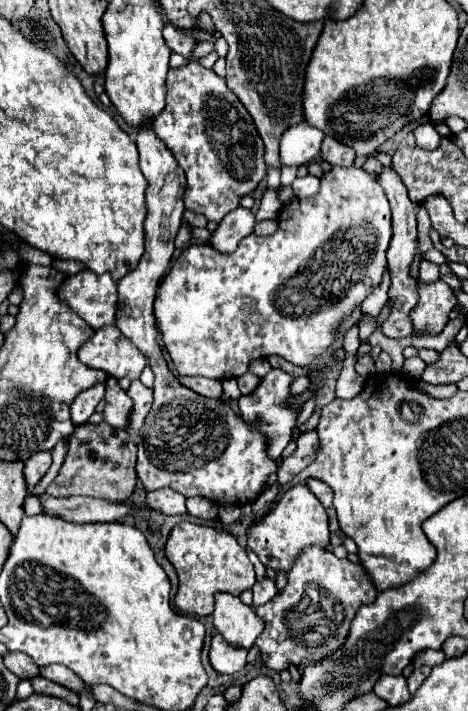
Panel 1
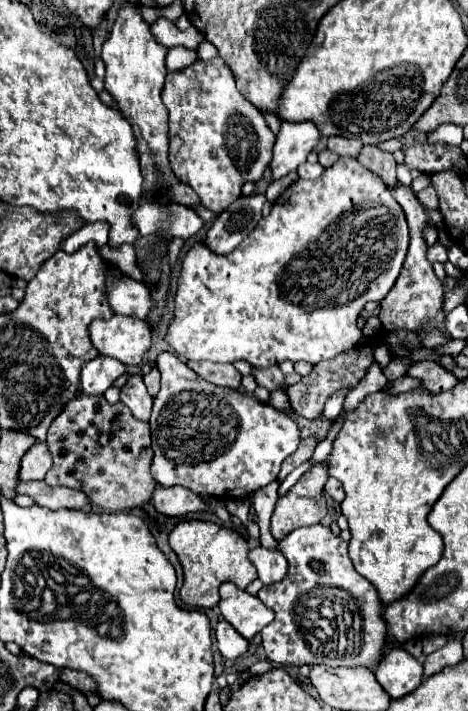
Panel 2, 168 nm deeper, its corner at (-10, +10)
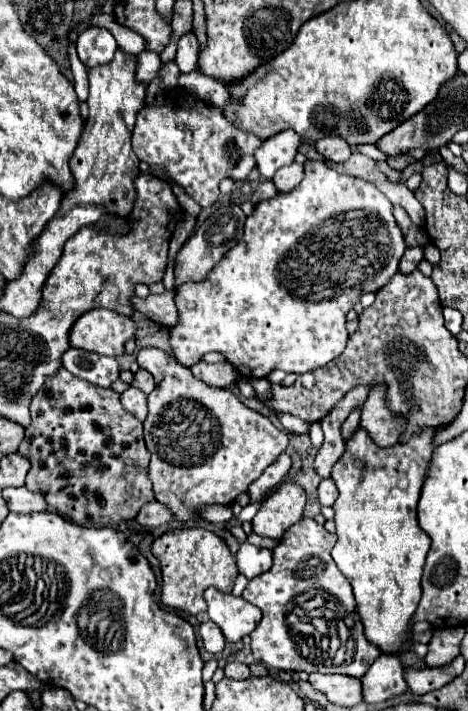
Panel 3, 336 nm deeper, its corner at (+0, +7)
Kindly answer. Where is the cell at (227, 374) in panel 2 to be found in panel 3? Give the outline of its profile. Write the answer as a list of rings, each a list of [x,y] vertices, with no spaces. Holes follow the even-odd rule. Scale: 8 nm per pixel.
[[[201,361],[201,363],[193,365],[191,371],[193,371],[193,375],[195,375],[197,379],[205,381],[207,385],[221,387],[221,389],[233,385],[235,379],[237,379],[237,375],[239,375],[237,369],[233,369],[233,365],[229,365],[227,361],[225,361],[225,363],[215,363],[215,365]]]

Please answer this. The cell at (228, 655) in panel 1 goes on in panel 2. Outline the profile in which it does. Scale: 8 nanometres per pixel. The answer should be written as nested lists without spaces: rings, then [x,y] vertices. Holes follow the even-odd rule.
[[[223,618],[215,628],[215,638],[217,638],[219,652],[229,660],[235,660],[237,656],[241,656],[249,646],[249,642],[237,630],[233,630],[233,626],[229,626]]]

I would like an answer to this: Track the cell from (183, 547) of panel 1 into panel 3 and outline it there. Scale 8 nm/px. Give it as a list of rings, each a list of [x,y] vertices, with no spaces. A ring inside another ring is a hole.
[[[185,527],[167,531],[153,541],[153,555],[161,563],[163,571],[163,587],[161,587],[161,603],[165,607],[173,607],[179,611],[187,611],[189,615],[197,615],[207,609],[203,591],[207,587],[217,587],[223,593],[231,593],[235,577],[239,569],[235,565],[235,557],[221,537],[203,527]]]

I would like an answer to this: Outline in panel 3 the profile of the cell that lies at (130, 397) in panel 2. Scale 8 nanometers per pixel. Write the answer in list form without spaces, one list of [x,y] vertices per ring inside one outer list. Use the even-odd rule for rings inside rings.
[[[129,387],[127,391],[121,393],[121,405],[125,411],[133,413],[139,421],[145,421],[147,417],[147,397],[135,387]]]

